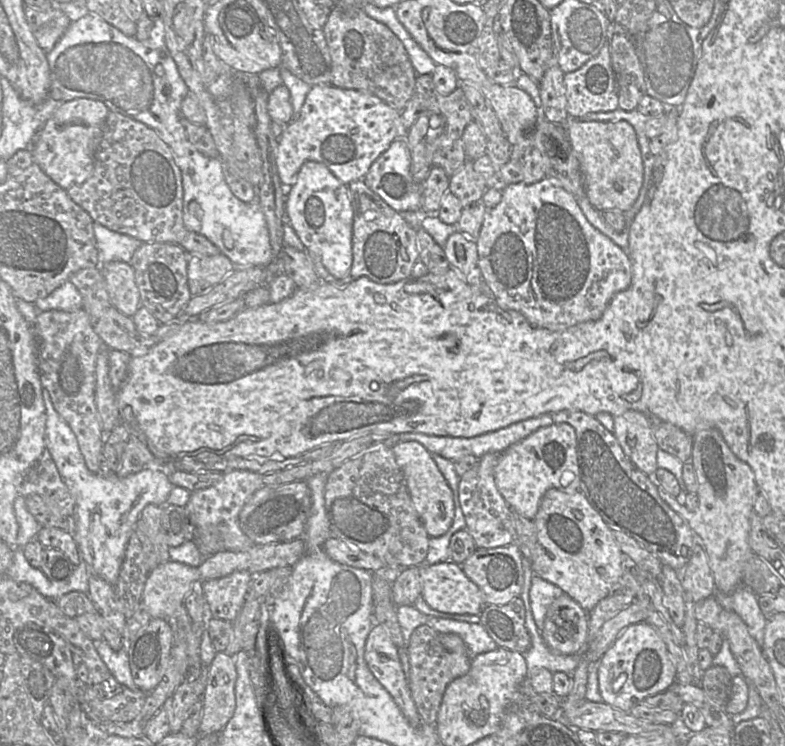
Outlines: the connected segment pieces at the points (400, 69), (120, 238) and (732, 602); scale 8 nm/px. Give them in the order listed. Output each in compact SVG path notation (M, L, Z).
M337 5L329 13L322 31L332 59L331 85L370 93L401 113L415 95L417 73L398 37L362 9L347 13Z
M101 224L93 225L100 265L113 262L130 263L135 251L143 244L140 240L109 230Z
M738 588L729 594L715 593L713 596L727 610L741 617L751 637L762 649L766 618L760 610L758 596L749 589Z

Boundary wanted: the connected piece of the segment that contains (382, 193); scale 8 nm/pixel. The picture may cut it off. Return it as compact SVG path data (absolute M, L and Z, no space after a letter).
M399 138L371 165L363 178L367 187L393 210L403 213L422 210L422 184L415 182L410 172L410 153L405 139Z

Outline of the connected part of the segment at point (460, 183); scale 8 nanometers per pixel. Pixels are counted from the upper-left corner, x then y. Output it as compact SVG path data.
M467 160L464 166L449 178L449 190L467 207L481 200L486 191L485 178L478 174L473 160Z

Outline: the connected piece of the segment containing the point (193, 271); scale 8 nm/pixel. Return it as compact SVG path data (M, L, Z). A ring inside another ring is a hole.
M223 254L214 256L190 255L187 276L192 296L220 283L236 266Z

